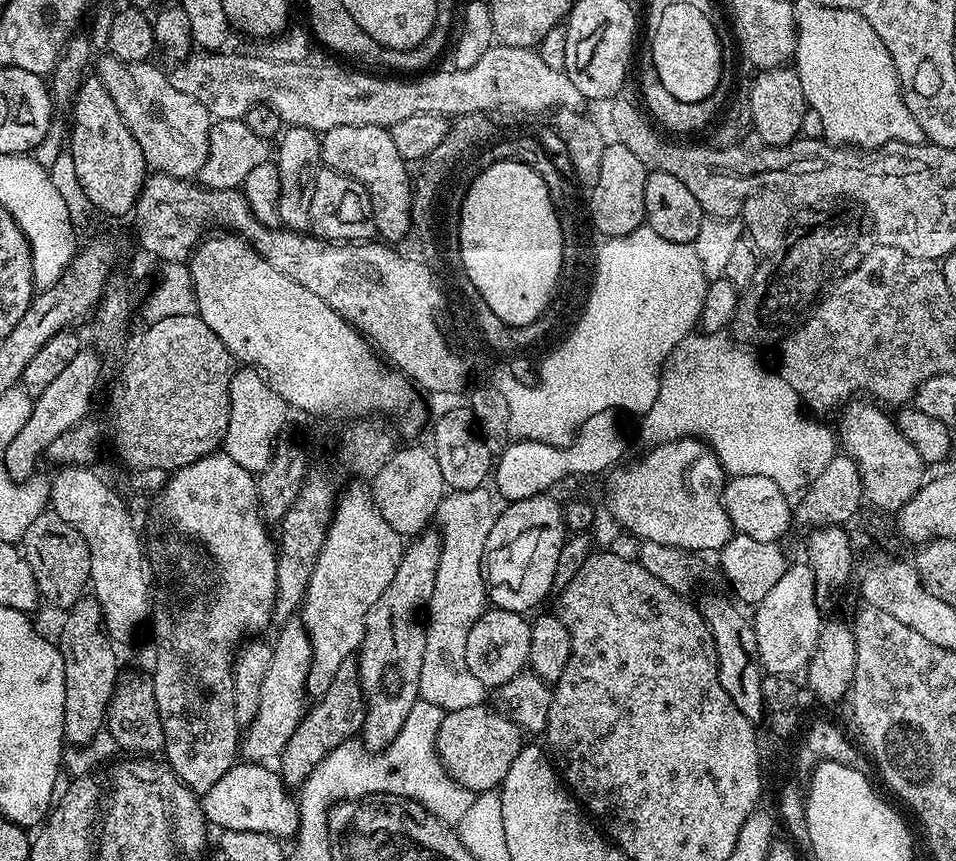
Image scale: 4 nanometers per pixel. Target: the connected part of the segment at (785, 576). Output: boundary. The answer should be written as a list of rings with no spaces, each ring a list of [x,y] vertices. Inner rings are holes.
[[[800,560],[800,563],[796,564],[796,562],[791,563],[787,570],[785,570],[781,576],[781,578],[767,591],[766,596],[759,601],[757,605],[755,605],[754,611],[755,614],[752,614],[752,621],[755,626],[755,636],[758,638],[758,650],[759,650],[759,658],[760,663],[765,668],[765,671],[769,675],[777,675],[777,676],[786,676],[786,675],[797,675],[796,672],[800,671],[800,673],[805,669],[811,660],[813,654],[816,652],[817,643],[820,640],[820,632],[824,625],[824,616],[820,611],[820,607],[817,605],[816,600],[816,586],[814,580],[814,572],[811,567],[805,562]]]

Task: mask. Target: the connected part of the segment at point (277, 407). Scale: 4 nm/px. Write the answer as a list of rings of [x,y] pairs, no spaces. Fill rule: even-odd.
[[[240,366],[232,373],[230,380],[230,422],[226,426],[226,434],[222,445],[238,466],[247,472],[259,474],[272,461],[272,450],[277,440],[281,439],[284,423],[288,420],[290,406],[276,393],[255,368]]]

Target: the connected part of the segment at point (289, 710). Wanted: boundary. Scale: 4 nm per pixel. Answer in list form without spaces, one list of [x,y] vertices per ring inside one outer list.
[[[293,618],[279,625],[280,632],[272,644],[270,670],[266,670],[266,678],[262,678],[262,695],[258,698],[258,714],[254,722],[250,722],[242,732],[238,752],[247,763],[268,764],[279,761],[286,742],[290,742],[290,734],[300,725],[300,719],[306,711],[306,685],[308,671],[312,661],[312,643],[307,630],[299,619]]]

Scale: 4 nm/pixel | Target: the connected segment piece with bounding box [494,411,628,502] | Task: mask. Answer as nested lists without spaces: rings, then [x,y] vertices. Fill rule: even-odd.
[[[615,411],[594,414],[591,418],[586,418],[582,426],[576,431],[575,438],[564,448],[549,448],[546,442],[534,442],[533,440],[513,439],[500,449],[494,460],[494,481],[496,480],[495,491],[505,496],[505,501],[525,500],[534,498],[541,493],[548,494],[553,490],[555,484],[560,484],[568,475],[573,472],[576,476],[596,476],[599,472],[607,473],[615,469],[621,463],[620,460],[627,450],[628,444],[624,441],[624,436],[620,433],[620,424],[616,421],[617,413]]]

